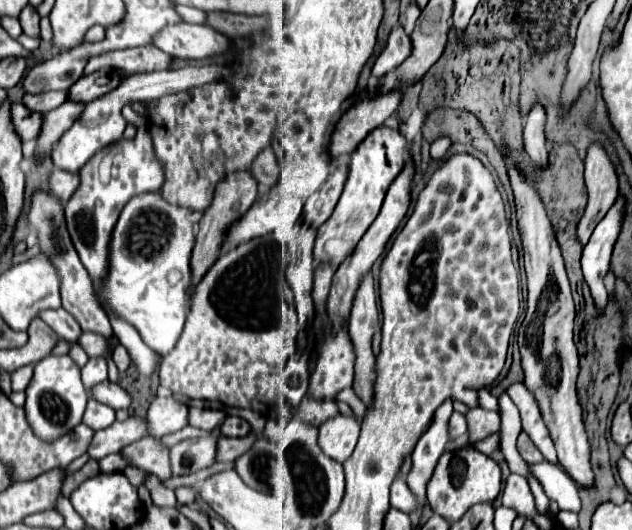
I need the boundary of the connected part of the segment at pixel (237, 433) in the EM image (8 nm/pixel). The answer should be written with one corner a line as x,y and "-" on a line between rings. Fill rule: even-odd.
226,417
220,425
220,433
224,437
246,437
250,433
250,423
240,417

